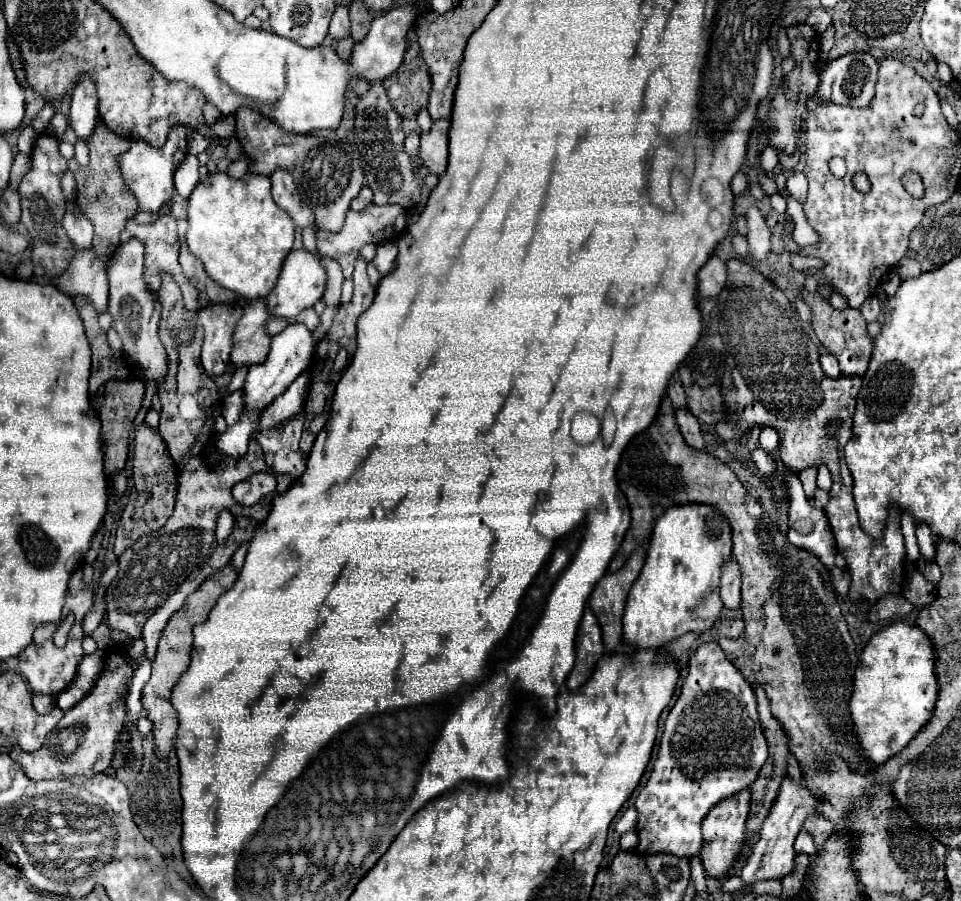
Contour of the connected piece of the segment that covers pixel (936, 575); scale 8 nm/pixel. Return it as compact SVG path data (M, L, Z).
M921 556L918 561L918 569L925 576L927 580L932 582L934 585L938 584L942 574L937 563L931 562L929 565L926 565L926 560Z

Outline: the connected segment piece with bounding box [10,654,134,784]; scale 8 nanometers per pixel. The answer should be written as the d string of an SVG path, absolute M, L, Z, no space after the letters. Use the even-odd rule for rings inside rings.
M126 654L122 658L106 658L104 672L98 678L96 686L86 698L72 706L72 710L64 712L58 726L46 736L44 746L32 754L22 752L20 748L12 748L12 760L18 762L24 774L32 780L70 780L80 784L86 782L92 774L106 770L112 762L112 754L124 726L124 698L132 674L134 668Z

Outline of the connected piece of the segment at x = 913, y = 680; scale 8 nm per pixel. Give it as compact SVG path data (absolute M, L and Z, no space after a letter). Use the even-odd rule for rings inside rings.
M894 622L882 628L880 632L876 632L866 644L860 658L860 670L856 670L854 674L850 714L854 720L854 730L858 734L858 740L866 756L874 764L884 764L890 756L898 754L924 728L924 722L932 718L932 706L936 706L936 690L938 690L934 668L936 668L936 658L932 654L932 642L928 642L928 636L924 636L924 630L920 630L918 626Z

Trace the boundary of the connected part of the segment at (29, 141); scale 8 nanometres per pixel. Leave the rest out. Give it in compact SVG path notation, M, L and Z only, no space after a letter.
M24 126L24 128L20 128L20 136L18 136L18 150L20 150L20 152L30 152L38 136L40 136L40 134L38 134L32 126Z

